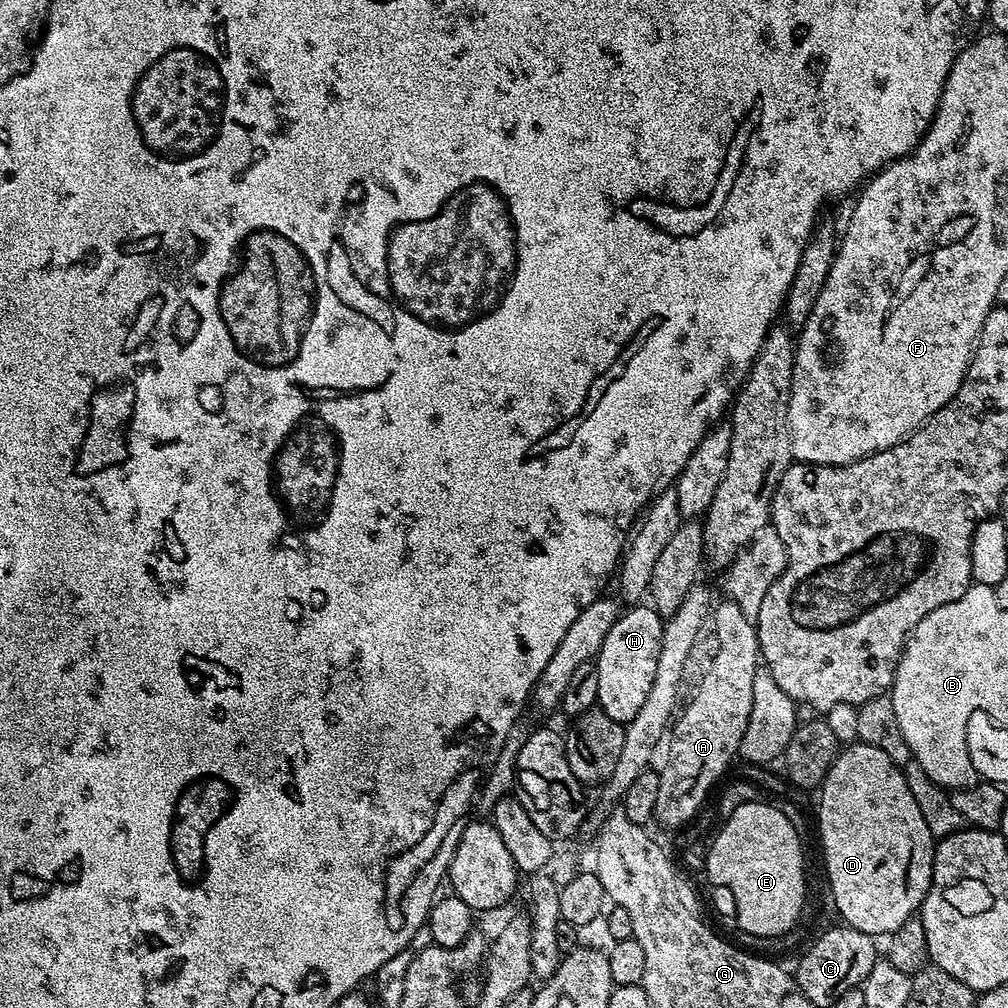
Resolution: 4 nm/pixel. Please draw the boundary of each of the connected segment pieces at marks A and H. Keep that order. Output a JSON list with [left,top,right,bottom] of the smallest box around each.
[[655,598,761,828],[594,602,664,725]]

